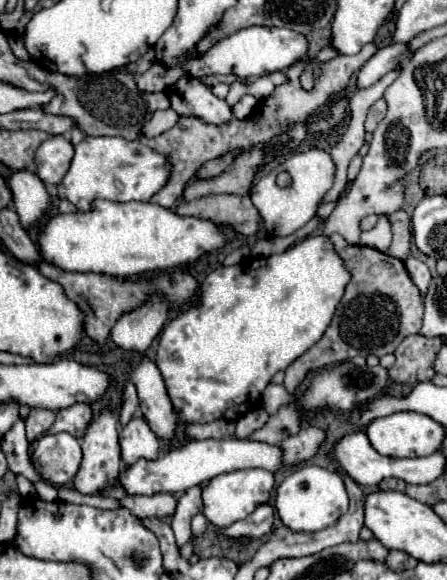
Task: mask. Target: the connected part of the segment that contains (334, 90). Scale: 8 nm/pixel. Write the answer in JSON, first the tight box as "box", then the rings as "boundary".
{"box":[146,44,376,208],"boundary":[[[366,44],[366,46],[364,46],[358,54],[354,54],[354,56],[346,56],[346,54],[336,56],[332,62],[328,62],[328,64],[322,66],[322,74],[320,74],[320,78],[316,80],[314,90],[310,90],[310,92],[302,90],[302,88],[300,88],[300,82],[298,82],[298,76],[300,76],[300,72],[302,72],[302,68],[306,66],[306,62],[294,64],[294,66],[288,68],[288,72],[286,72],[286,76],[290,78],[290,82],[278,86],[270,98],[262,100],[260,106],[258,106],[258,110],[256,110],[256,114],[254,114],[252,118],[232,120],[232,122],[228,122],[228,124],[224,124],[224,126],[214,126],[214,124],[206,124],[206,122],[200,120],[200,118],[184,118],[184,116],[182,116],[182,118],[176,122],[176,126],[172,126],[170,130],[166,130],[166,132],[162,132],[160,136],[150,138],[150,140],[146,142],[152,150],[156,150],[156,152],[160,152],[160,154],[166,154],[166,156],[170,156],[170,160],[174,160],[174,168],[172,168],[172,176],[170,176],[168,184],[166,184],[158,194],[154,194],[154,196],[150,198],[150,202],[152,202],[152,204],[160,204],[160,206],[164,206],[164,208],[174,206],[176,200],[182,196],[182,190],[184,190],[184,186],[188,184],[188,180],[196,174],[196,170],[198,170],[204,162],[208,162],[208,160],[212,160],[212,158],[218,158],[218,156],[222,156],[222,154],[228,152],[228,150],[240,148],[240,150],[246,152],[246,150],[250,150],[252,146],[256,146],[256,144],[260,144],[260,142],[266,142],[266,144],[282,144],[282,142],[286,142],[286,140],[288,140],[288,136],[284,134],[286,128],[294,126],[294,122],[304,122],[304,120],[308,120],[310,116],[316,116],[316,114],[328,104],[330,98],[336,98],[338,94],[342,94],[344,88],[346,88],[346,84],[348,84],[348,80],[350,80],[350,76],[352,76],[356,70],[360,70],[360,68],[364,66],[364,62],[368,62],[374,52],[376,52],[376,44]]]}

